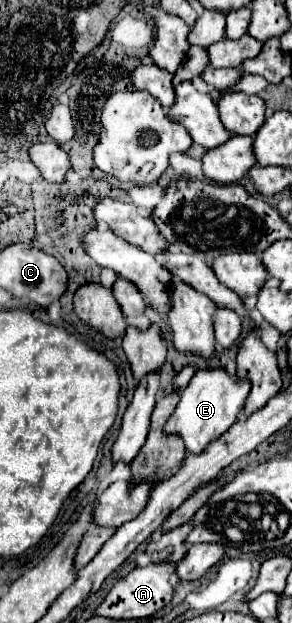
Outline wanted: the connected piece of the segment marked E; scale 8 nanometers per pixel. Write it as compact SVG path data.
M198 370L190 384L180 392L180 402L164 426L166 434L178 434L184 440L184 446L190 454L200 454L206 450L214 438L220 438L238 418L238 412L244 408L244 402L250 394L250 382L238 382L234 376L228 376L226 370Z

